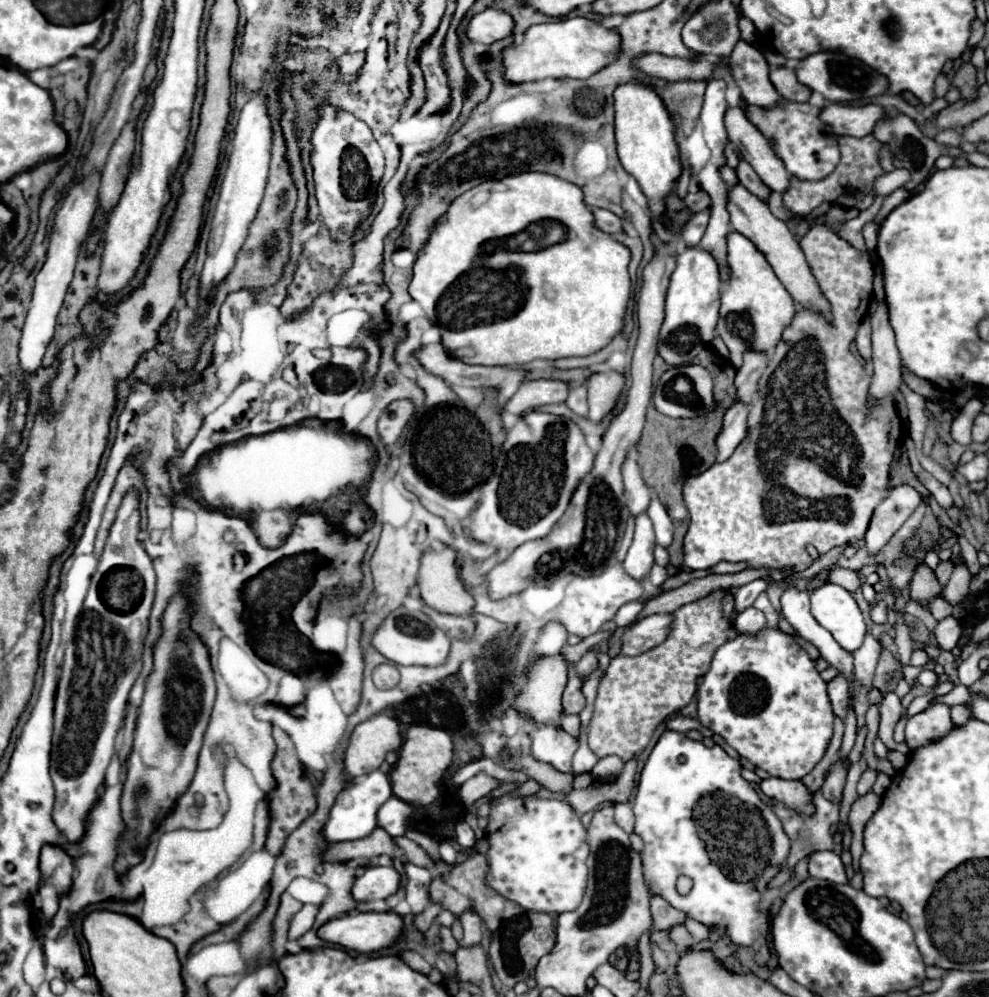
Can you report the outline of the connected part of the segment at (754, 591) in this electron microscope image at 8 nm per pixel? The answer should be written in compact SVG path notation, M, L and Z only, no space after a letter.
M756 579L756 581L750 581L748 585L738 587L738 591L736 591L736 609L734 609L734 613L740 613L740 611L744 611L746 607L750 607L750 605L754 603L754 599L766 589L766 585L768 585L766 579Z

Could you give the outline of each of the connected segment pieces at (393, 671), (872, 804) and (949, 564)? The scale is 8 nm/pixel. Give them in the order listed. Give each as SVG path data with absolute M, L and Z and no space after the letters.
M384 663L372 671L372 679L374 679L374 685L378 689L392 689L398 685L400 673L398 673L398 667L394 663Z
M858 797L856 803L852 805L850 809L850 817L848 817L848 825L852 829L852 845L850 845L850 851L852 851L852 865L854 869L858 869L858 861L860 861L860 855L864 851L864 825L866 821L876 813L876 809L880 807L880 797Z
M950 560L946 562L941 561L938 567L935 569L934 573L942 588L944 588L947 584L954 567L955 564L952 560Z

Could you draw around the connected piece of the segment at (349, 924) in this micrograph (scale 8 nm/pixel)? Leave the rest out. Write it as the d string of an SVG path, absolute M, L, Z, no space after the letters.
M370 911L370 913L356 913L356 915L344 915L344 917L332 919L318 929L318 937L328 941L328 943L344 947L346 951L374 953L374 951L382 951L382 949L398 943L398 939L402 937L402 931L404 931L404 921L398 913Z

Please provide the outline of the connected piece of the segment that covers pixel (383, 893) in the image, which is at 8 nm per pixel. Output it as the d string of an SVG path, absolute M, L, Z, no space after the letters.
M366 867L366 873L356 877L352 895L356 901L376 901L394 895L400 887L400 873L394 867Z

